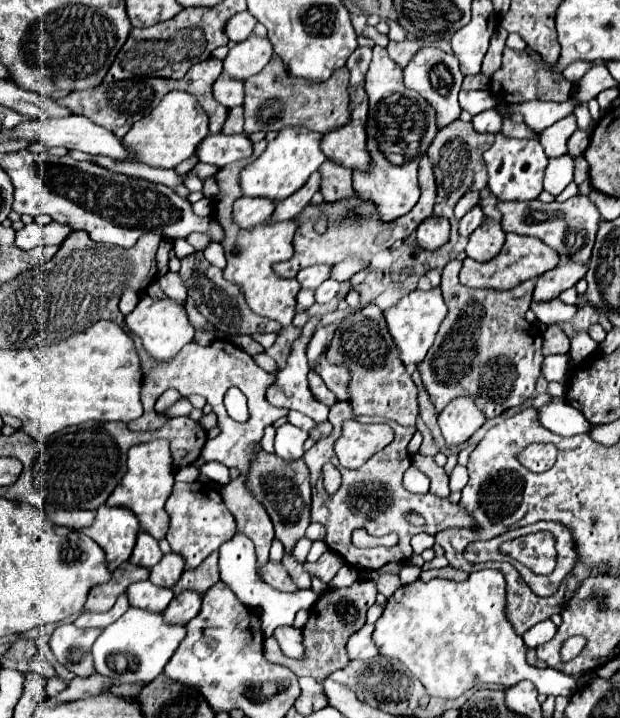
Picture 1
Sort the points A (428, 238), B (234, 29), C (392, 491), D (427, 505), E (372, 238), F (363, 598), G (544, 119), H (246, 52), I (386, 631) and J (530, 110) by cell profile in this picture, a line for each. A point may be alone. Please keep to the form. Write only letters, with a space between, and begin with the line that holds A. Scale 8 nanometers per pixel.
A
B
C D
E
F
G J
H
I

